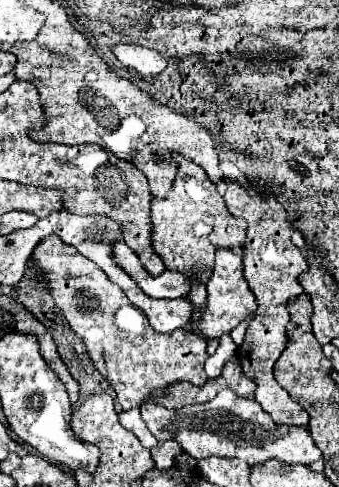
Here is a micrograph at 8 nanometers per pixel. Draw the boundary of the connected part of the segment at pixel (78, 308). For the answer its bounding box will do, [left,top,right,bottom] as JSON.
[28,237,208,411]

